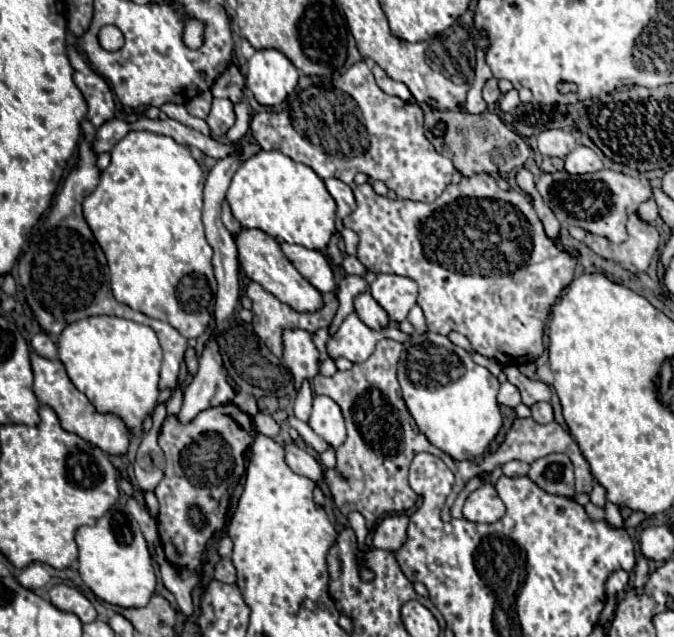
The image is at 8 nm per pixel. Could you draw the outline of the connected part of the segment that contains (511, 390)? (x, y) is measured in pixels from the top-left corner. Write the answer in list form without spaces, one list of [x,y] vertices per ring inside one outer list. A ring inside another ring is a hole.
[[[504,383],[498,391],[498,403],[506,405],[506,407],[520,405],[520,391],[512,383]]]

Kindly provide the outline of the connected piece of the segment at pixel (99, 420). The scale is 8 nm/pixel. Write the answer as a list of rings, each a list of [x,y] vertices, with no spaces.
[[[32,353],[32,371],[34,371],[34,393],[36,393],[38,401],[56,411],[64,431],[76,433],[84,441],[106,451],[108,455],[120,457],[120,455],[128,453],[132,431],[126,427],[126,423],[118,415],[100,415],[92,407],[92,403],[86,399],[86,395],[76,391],[76,387],[72,385],[72,381],[68,379],[68,375],[64,371],[64,365],[58,359],[50,361],[50,359],[44,359],[44,357]]]

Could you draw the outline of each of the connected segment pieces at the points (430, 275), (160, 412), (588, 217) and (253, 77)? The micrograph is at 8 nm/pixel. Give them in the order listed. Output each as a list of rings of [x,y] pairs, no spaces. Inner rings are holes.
[[[478,173],[462,177],[460,183],[450,183],[434,203],[410,199],[390,201],[376,195],[368,183],[358,185],[354,197],[356,209],[342,223],[360,237],[356,257],[372,273],[396,273],[418,283],[418,305],[424,311],[428,331],[440,335],[458,331],[468,337],[476,353],[496,359],[502,365],[520,365],[520,361],[524,365],[536,359],[536,351],[538,357],[544,353],[542,337],[548,307],[574,279],[576,255],[564,251],[544,233],[542,221],[524,193],[514,189],[504,191],[488,173]],[[510,219],[528,219],[528,241],[514,227],[516,221]]]
[[[162,403],[156,407],[154,425],[152,425],[150,433],[142,439],[140,449],[136,453],[134,475],[136,475],[136,481],[142,491],[154,491],[164,475],[164,453],[156,441],[156,431],[158,431],[164,417],[166,417],[166,405]]]
[[[608,169],[588,175],[568,175],[566,171],[542,173],[542,177],[536,181],[536,187],[560,223],[582,227],[594,235],[604,235],[612,243],[622,243],[628,238],[626,231],[628,215],[634,213],[640,203],[654,199],[648,181],[640,181]]]
[[[260,49],[248,59],[246,87],[260,105],[282,103],[298,83],[298,69],[276,49]]]

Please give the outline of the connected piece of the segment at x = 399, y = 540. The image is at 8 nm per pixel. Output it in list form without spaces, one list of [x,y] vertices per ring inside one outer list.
[[[406,515],[386,517],[374,529],[374,547],[396,553],[406,543],[406,531],[408,531]]]

